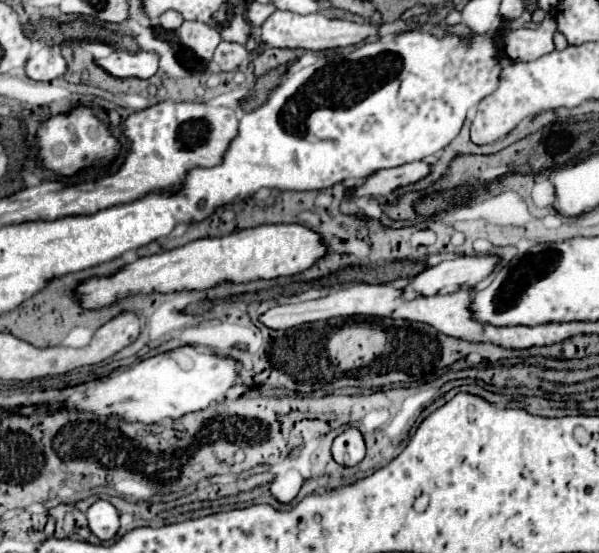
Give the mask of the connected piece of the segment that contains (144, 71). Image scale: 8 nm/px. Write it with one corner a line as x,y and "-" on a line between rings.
115,51
105,59
97,59
97,63
107,69
115,77
139,77
149,79
159,71
159,53
155,51

